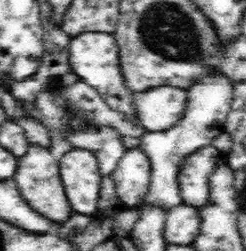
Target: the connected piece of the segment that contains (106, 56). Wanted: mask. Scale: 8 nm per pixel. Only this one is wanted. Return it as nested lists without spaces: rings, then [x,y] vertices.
[[[84,32],[70,37],[68,46],[68,63],[72,71],[91,85],[112,110],[124,112],[129,121],[139,125],[138,115],[135,115],[135,93],[127,86],[124,87],[122,72],[119,67],[119,46],[115,36],[109,33]]]

